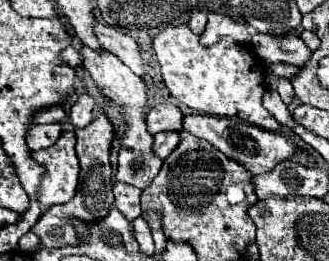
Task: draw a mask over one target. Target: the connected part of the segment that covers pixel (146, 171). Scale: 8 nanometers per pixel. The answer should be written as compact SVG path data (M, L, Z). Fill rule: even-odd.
M82 46L82 56L84 56L84 68L90 72L92 80L96 82L96 88L100 94L104 94L108 100L112 100L118 108L122 108L122 120L126 124L126 132L122 138L122 146L118 152L118 172L116 172L116 180L136 186L140 190L144 190L146 186L150 186L150 182L154 180L154 176L160 172L162 168L162 160L152 152L152 142L154 136L146 130L146 84L140 76L134 76L134 72L130 72L130 68L126 68L114 54L110 52L102 52L102 56L98 56L98 52L90 52L90 48Z

